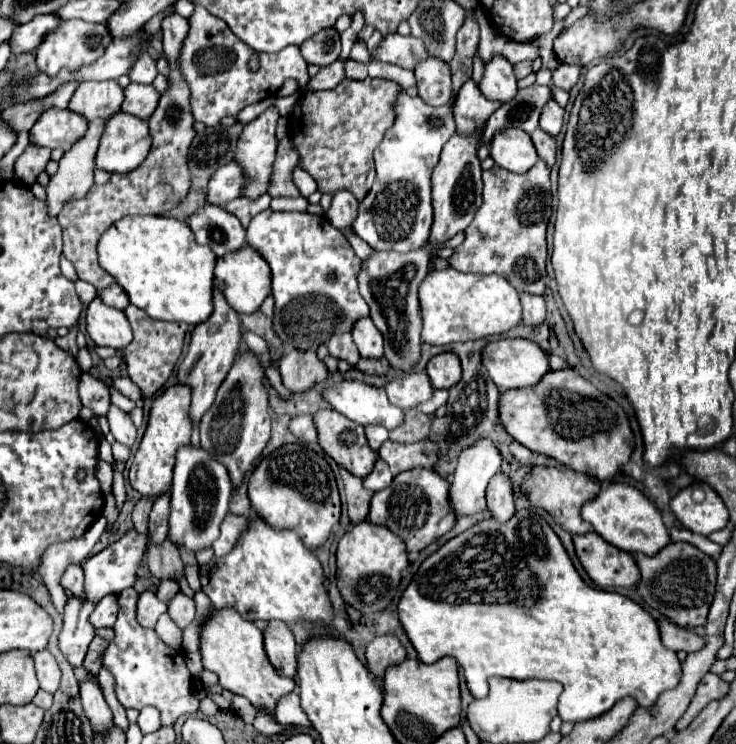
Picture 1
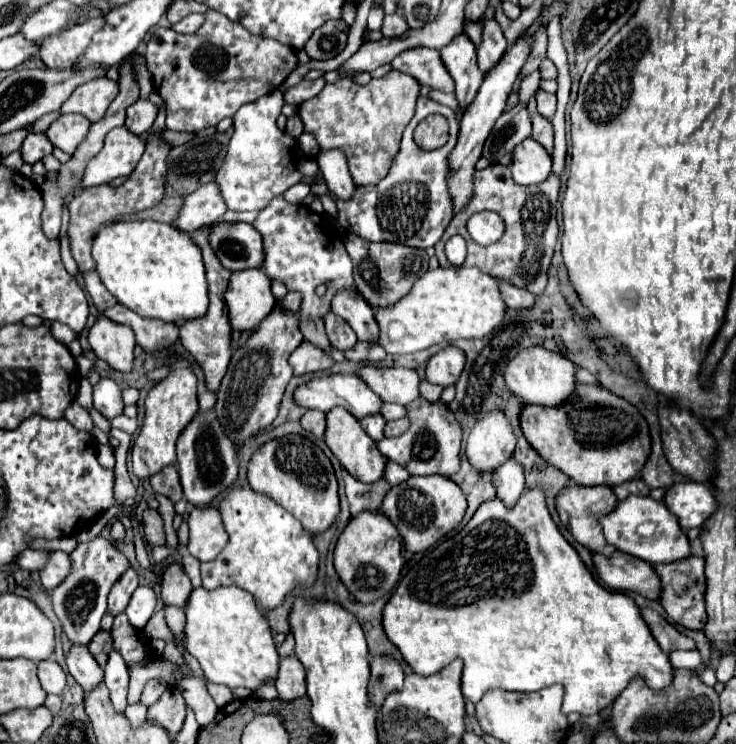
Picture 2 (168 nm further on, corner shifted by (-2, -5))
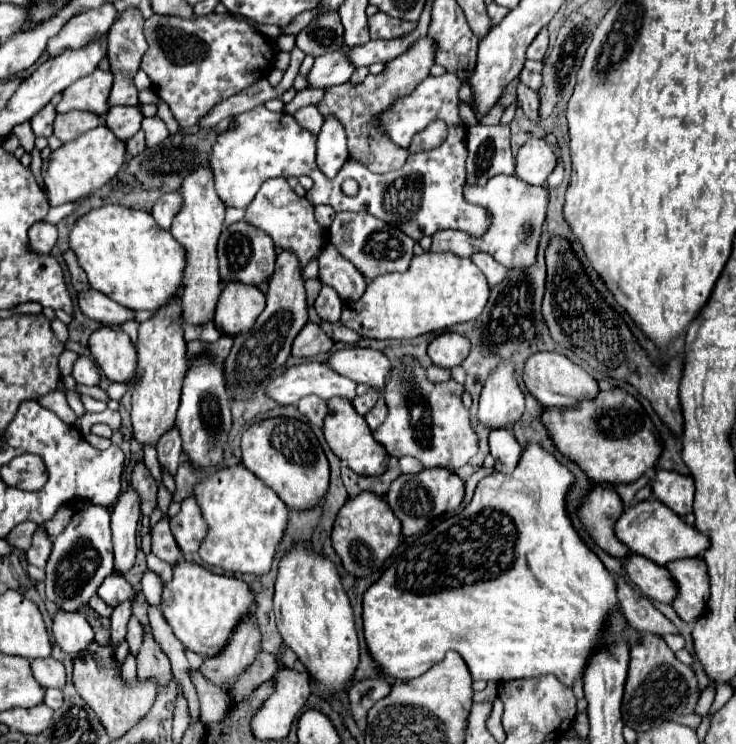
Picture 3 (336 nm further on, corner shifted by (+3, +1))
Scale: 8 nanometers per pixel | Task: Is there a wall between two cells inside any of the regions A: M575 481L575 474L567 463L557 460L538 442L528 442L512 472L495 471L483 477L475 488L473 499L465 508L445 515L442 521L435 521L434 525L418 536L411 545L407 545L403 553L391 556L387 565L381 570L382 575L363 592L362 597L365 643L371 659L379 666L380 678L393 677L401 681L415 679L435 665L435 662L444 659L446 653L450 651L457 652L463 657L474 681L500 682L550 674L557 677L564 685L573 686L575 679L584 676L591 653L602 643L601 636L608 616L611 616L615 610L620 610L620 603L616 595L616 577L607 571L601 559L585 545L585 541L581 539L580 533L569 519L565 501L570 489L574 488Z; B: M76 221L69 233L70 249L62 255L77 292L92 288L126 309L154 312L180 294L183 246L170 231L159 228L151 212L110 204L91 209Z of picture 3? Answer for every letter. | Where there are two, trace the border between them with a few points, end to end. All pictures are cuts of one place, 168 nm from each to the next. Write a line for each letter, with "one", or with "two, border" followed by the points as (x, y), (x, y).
A: one
B: two, border (70, 248), (75, 260), (84, 271), (90, 287)

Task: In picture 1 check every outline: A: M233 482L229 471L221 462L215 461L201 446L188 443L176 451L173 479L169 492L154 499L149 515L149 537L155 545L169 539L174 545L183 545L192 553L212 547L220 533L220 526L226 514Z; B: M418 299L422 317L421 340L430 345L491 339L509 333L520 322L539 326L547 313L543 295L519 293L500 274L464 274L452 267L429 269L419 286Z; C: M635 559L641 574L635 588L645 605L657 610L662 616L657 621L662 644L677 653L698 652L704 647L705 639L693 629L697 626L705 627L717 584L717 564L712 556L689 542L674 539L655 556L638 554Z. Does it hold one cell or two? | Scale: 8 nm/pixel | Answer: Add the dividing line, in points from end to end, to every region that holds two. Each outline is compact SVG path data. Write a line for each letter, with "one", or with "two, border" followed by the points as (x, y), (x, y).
A: two, border (170, 491), (169, 515), (167, 538)
B: two, border (519, 293), (518, 298), (521, 306), (521, 319), (523, 321)
C: two, border (662, 617), (682, 627), (692, 629)

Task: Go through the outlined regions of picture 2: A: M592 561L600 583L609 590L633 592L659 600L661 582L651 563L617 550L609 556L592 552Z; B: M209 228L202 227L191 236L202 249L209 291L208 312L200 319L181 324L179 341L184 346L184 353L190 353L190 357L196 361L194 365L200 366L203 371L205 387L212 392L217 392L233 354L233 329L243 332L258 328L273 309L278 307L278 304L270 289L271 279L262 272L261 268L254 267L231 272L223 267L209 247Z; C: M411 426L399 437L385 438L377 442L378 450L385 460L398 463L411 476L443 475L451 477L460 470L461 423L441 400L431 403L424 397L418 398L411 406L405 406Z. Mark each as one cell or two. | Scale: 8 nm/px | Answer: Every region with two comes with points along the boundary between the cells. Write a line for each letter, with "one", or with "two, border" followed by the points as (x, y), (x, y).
A: one
B: two, border (231, 272), (223, 296), (229, 323), (233, 328)
C: one

